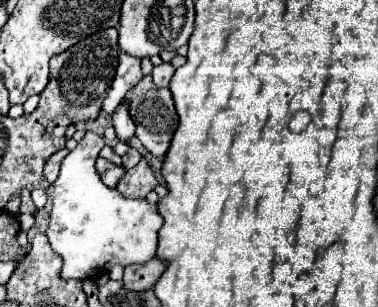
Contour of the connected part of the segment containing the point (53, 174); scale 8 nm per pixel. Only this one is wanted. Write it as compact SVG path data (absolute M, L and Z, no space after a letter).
M60 149L60 151L56 151L56 153L46 161L46 165L44 165L44 175L46 175L46 179L48 179L50 183L56 181L58 169L60 169L60 161L62 161L66 155L68 155L68 149Z

